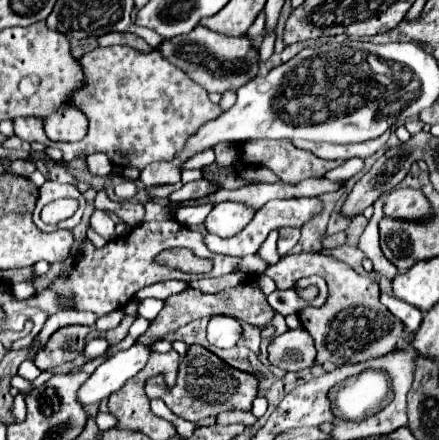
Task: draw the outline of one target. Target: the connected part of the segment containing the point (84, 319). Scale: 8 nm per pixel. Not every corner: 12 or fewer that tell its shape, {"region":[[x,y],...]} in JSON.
{"region":[[56,312],[32,344],[44,346],[58,328],[94,326],[92,312]]}

